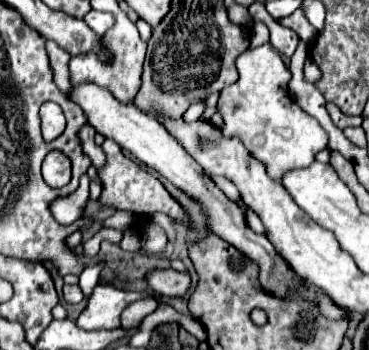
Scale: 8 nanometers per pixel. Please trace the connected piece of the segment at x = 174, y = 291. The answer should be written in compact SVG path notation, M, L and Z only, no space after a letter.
M172 267L166 269L152 269L146 273L144 281L160 295L184 295L190 287L190 277L182 271L174 271Z

